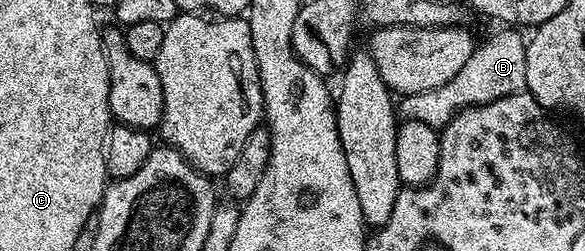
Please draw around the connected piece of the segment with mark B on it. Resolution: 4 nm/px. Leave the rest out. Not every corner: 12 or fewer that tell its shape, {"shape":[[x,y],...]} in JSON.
{"shape":[[505,26],[459,74],[401,96],[402,117],[440,129],[471,104],[526,91],[527,43]]}

